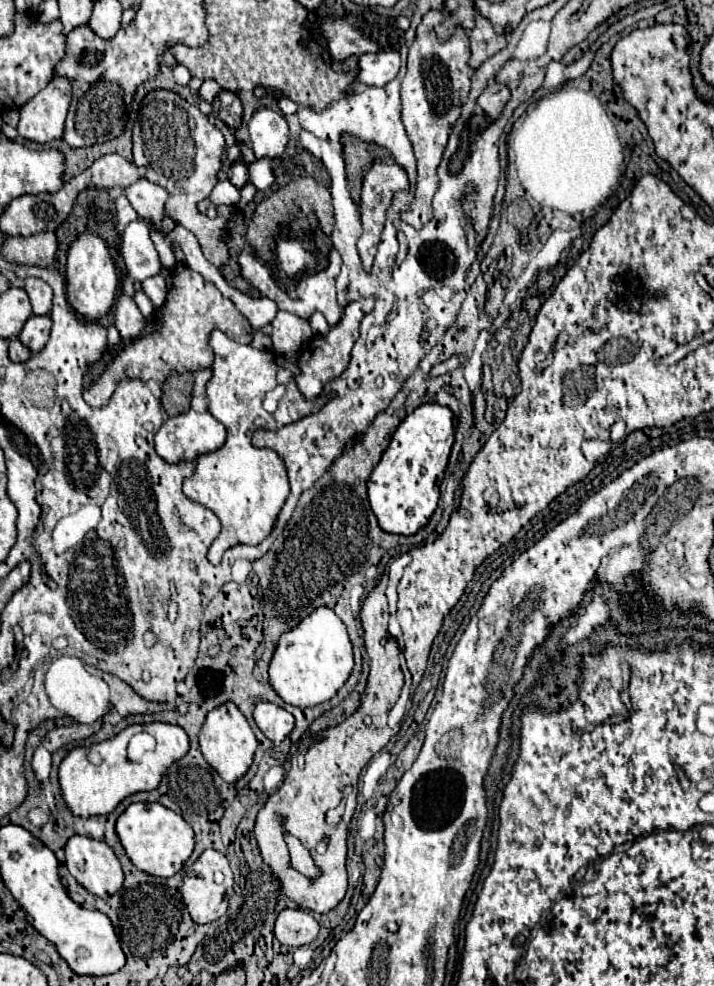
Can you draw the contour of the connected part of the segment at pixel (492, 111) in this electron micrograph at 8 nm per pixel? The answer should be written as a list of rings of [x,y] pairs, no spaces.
[[[491,81],[487,85],[487,89],[481,93],[479,97],[479,107],[491,117],[491,119],[497,119],[501,113],[503,113],[503,107],[507,105],[507,99],[511,99],[511,91],[505,83],[497,83],[497,81]]]

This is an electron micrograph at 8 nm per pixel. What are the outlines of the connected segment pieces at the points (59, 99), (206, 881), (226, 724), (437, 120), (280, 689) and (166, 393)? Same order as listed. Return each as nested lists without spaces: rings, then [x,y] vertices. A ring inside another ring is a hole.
[[[53,79],[21,109],[21,119],[17,125],[19,135],[35,143],[59,139],[63,135],[69,103],[71,103],[71,81]]]
[[[207,849],[201,853],[201,857],[191,865],[187,875],[183,877],[183,903],[187,905],[187,911],[195,923],[213,923],[227,911],[227,897],[233,893],[233,873],[229,869],[229,861],[223,853],[215,849]]]
[[[225,703],[225,705],[207,713],[207,719],[199,733],[199,747],[201,747],[203,757],[207,759],[207,763],[211,767],[215,767],[219,777],[227,783],[235,783],[251,767],[253,753],[257,749],[257,739],[255,739],[253,729],[249,727],[247,719],[243,717],[243,713],[237,709],[237,705]]]
[[[433,9],[429,11],[421,25],[417,27],[415,43],[409,49],[407,59],[407,75],[401,85],[401,101],[403,101],[403,125],[407,129],[407,135],[413,143],[415,157],[417,157],[417,191],[415,191],[415,203],[411,211],[403,213],[403,221],[407,221],[411,227],[421,229],[425,223],[431,221],[433,207],[431,199],[439,187],[439,175],[437,167],[443,159],[443,151],[447,147],[447,141],[453,133],[453,125],[457,123],[463,105],[467,103],[469,87],[471,87],[471,69],[467,59],[471,57],[471,51],[467,47],[467,33],[463,27],[457,27],[453,37],[445,43],[441,43],[435,37],[433,27],[443,21],[443,13]]]
[[[317,607],[291,631],[279,637],[269,663],[269,679],[275,693],[289,705],[311,707],[329,701],[347,681],[353,669],[353,647],[343,621],[329,609]]]
[[[171,373],[163,383],[163,399],[161,405],[169,417],[189,411],[191,403],[191,389],[193,389],[193,375],[191,373]]]

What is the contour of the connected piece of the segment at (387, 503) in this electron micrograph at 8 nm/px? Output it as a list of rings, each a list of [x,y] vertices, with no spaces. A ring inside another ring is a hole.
[[[427,403],[403,419],[367,481],[369,503],[383,531],[395,535],[415,535],[429,523],[439,503],[439,485],[453,441],[455,415],[449,407]]]

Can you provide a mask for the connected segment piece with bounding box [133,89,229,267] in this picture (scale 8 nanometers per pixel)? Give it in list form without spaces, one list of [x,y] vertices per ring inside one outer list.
[[[151,91],[141,105],[141,121],[133,131],[133,163],[145,165],[147,179],[155,185],[161,185],[169,191],[167,215],[181,223],[187,231],[191,231],[203,255],[215,265],[221,267],[227,263],[229,253],[227,245],[221,239],[221,231],[213,225],[213,221],[199,213],[199,201],[207,199],[211,189],[217,185],[217,173],[221,171],[221,155],[225,151],[223,133],[209,123],[209,119],[195,107],[189,105],[173,91]]]

